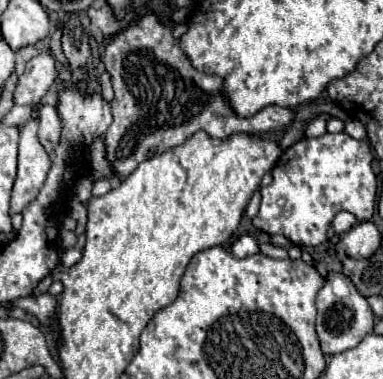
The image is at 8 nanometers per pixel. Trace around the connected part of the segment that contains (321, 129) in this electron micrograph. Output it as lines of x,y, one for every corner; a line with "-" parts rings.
316,118
308,124
306,128
306,138
318,138
318,136
324,136
326,132
326,120
324,118

